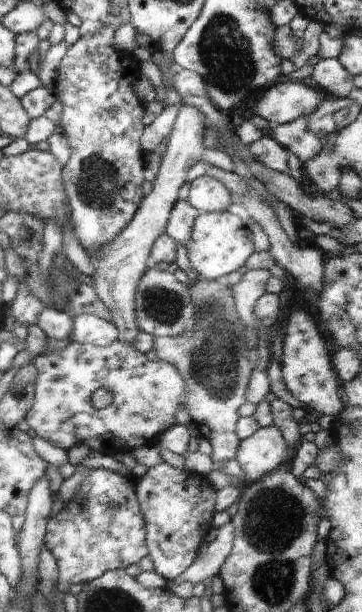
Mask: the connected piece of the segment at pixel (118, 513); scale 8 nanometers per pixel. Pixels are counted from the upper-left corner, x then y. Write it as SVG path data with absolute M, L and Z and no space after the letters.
M103 468L89 471L75 496L63 501L63 509L46 522L44 545L54 554L58 566L58 591L65 595L73 584L87 584L102 577L108 570L126 570L148 555L143 513L136 499L136 479Z

